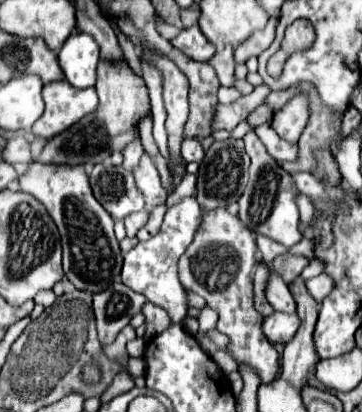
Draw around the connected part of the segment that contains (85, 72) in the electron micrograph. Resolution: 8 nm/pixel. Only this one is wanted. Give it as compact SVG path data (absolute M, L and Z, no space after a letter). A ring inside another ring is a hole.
M78 33L66 39L64 47L58 53L58 63L70 85L86 89L94 87L96 83L98 57L100 57L98 43L90 35Z

